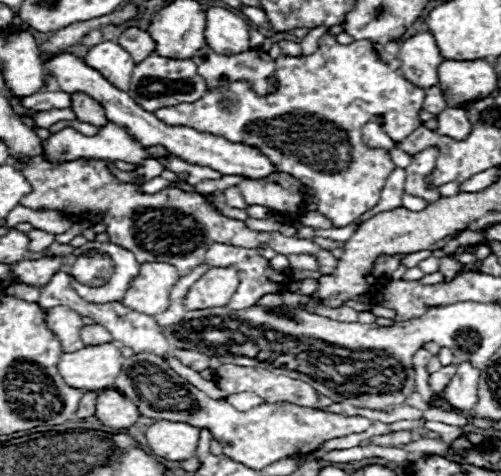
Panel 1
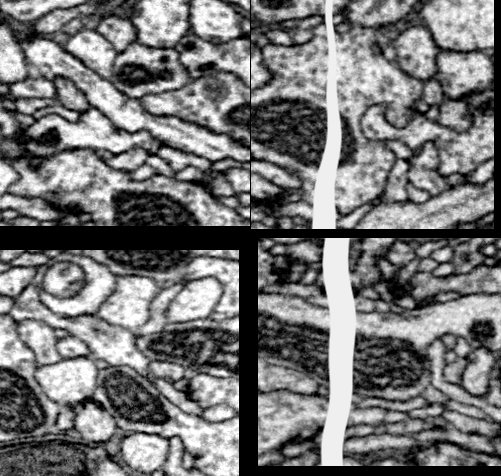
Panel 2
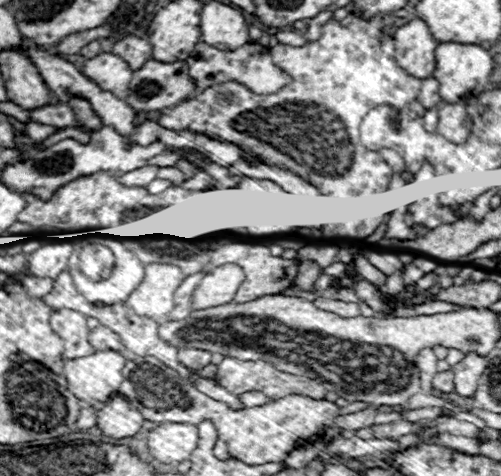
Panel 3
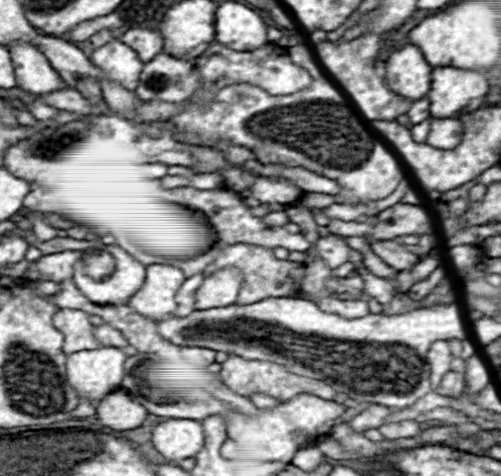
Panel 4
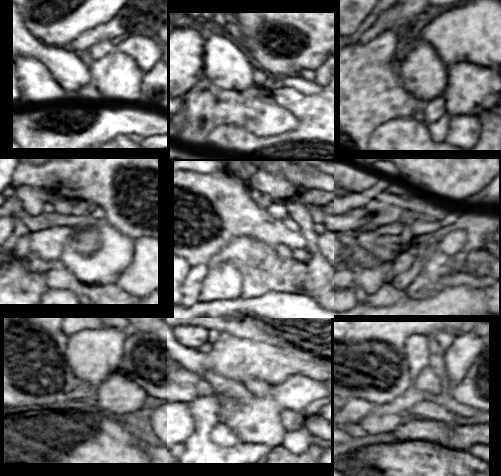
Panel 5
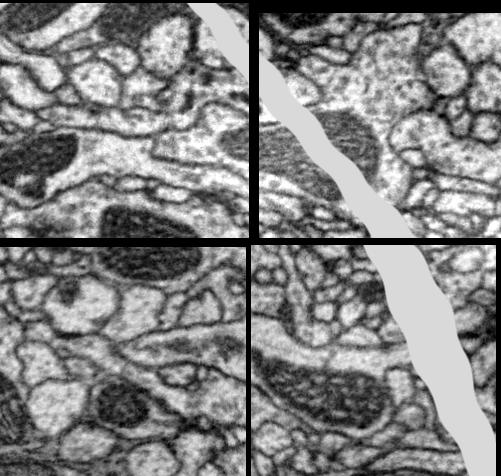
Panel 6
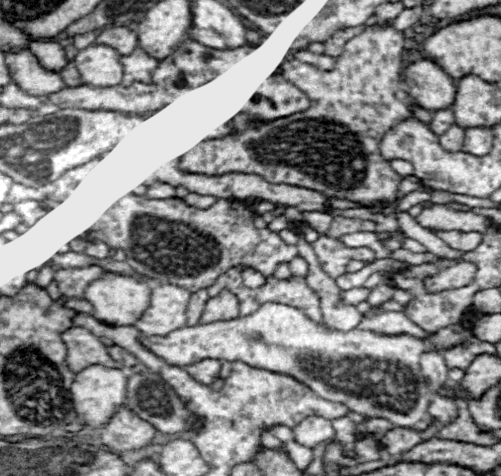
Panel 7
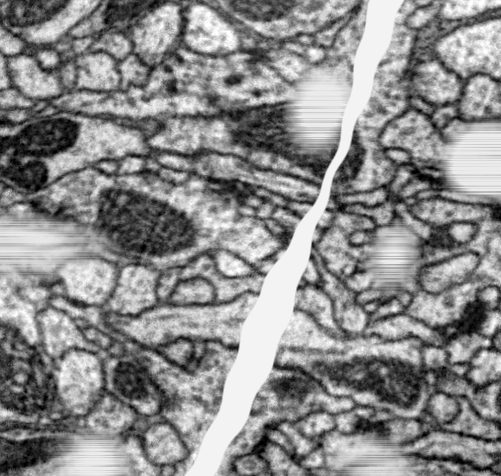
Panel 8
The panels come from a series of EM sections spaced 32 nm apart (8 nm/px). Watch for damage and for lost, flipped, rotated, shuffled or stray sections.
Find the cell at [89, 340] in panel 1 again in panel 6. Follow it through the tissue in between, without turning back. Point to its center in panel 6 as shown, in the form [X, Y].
[82, 368]

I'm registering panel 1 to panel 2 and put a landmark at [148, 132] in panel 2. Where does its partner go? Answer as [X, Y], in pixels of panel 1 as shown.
[164, 145]

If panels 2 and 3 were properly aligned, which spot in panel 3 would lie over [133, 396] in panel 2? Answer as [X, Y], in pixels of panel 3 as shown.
[160, 386]

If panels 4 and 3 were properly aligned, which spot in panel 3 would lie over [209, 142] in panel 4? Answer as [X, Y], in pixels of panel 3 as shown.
[197, 142]

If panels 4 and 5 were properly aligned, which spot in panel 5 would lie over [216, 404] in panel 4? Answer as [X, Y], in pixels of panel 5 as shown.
[206, 386]

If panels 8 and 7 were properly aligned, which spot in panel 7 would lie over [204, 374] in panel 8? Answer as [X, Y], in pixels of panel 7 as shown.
[230, 394]

